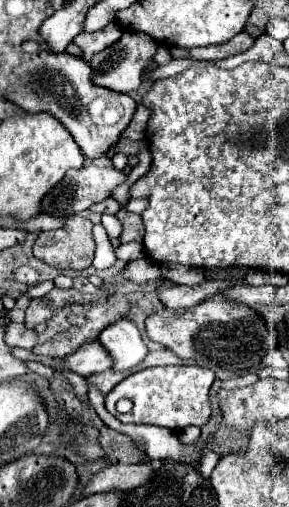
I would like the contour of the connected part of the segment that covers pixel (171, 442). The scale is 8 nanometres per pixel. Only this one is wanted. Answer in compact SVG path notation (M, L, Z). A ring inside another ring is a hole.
M95 388L89 390L89 398L95 398L95 400L91 400L91 404L97 410L97 414L101 416L101 420L109 428L129 436L131 440L143 442L145 444L145 454L149 454L149 458L153 458L153 460L173 458L173 460L183 460L183 462L191 462L191 464L199 462L199 456L191 454L173 430L165 430L165 428L157 428L157 426L141 426L141 424L139 426L137 424L123 424L105 410L103 396Z

